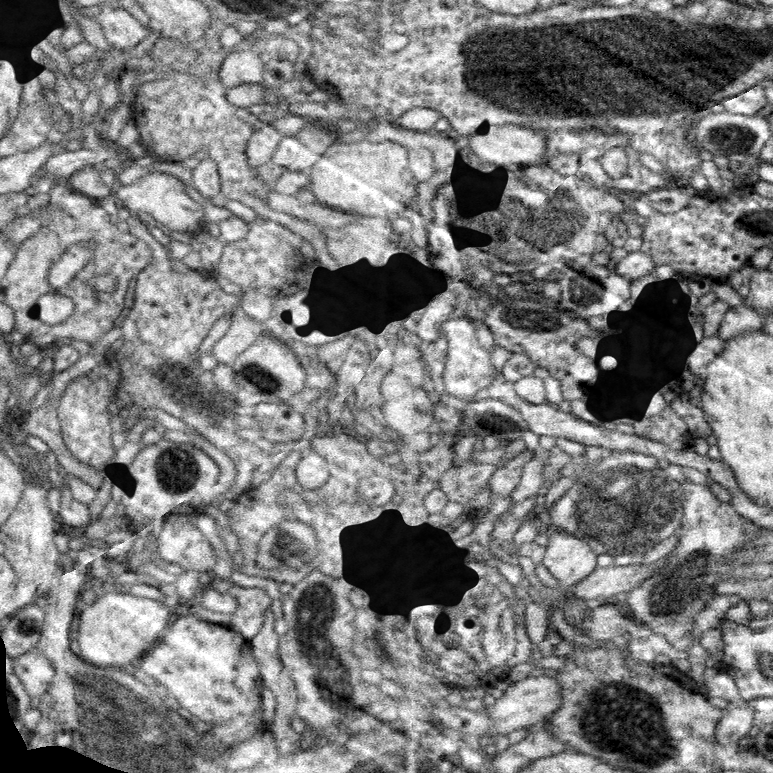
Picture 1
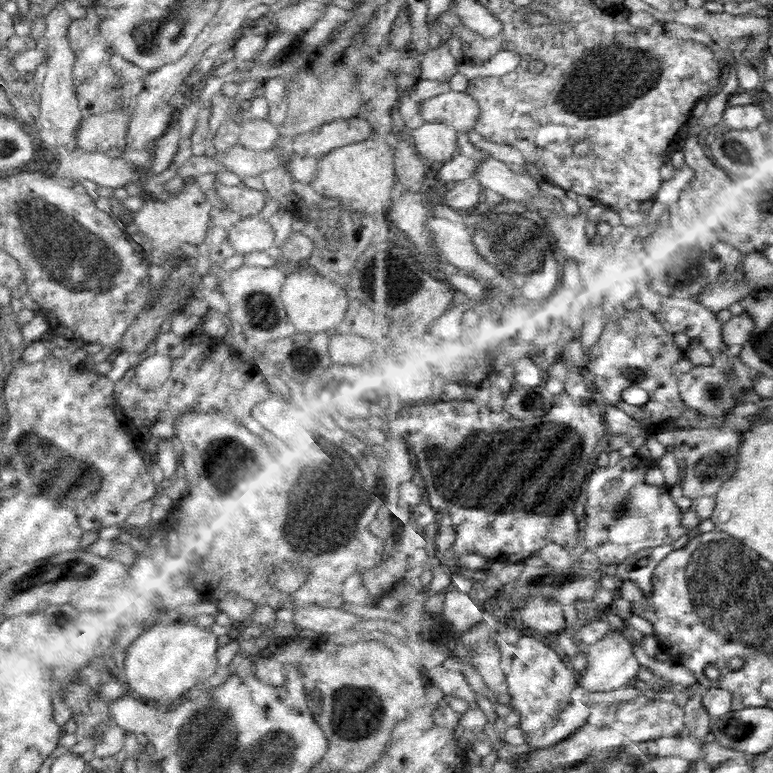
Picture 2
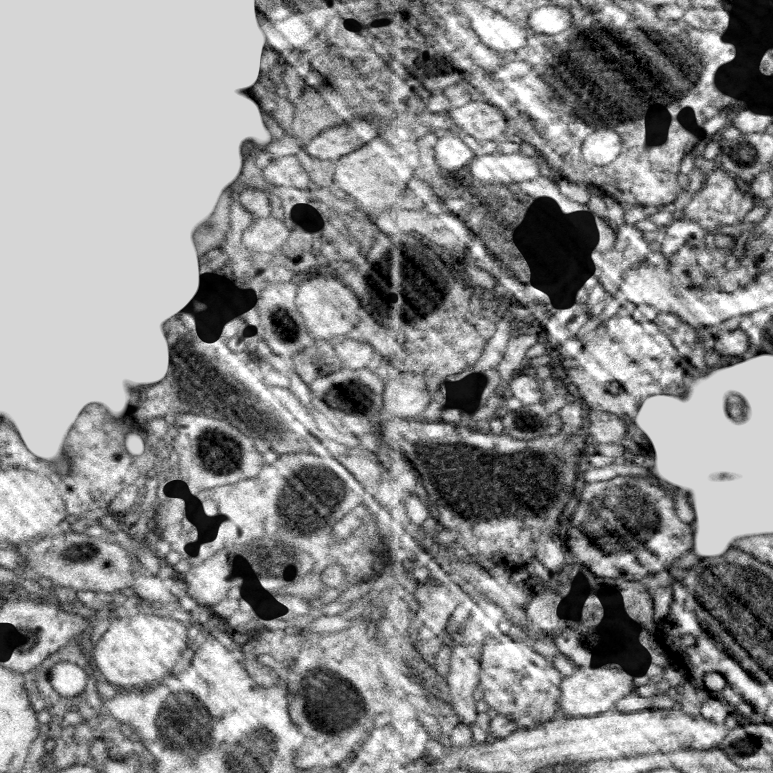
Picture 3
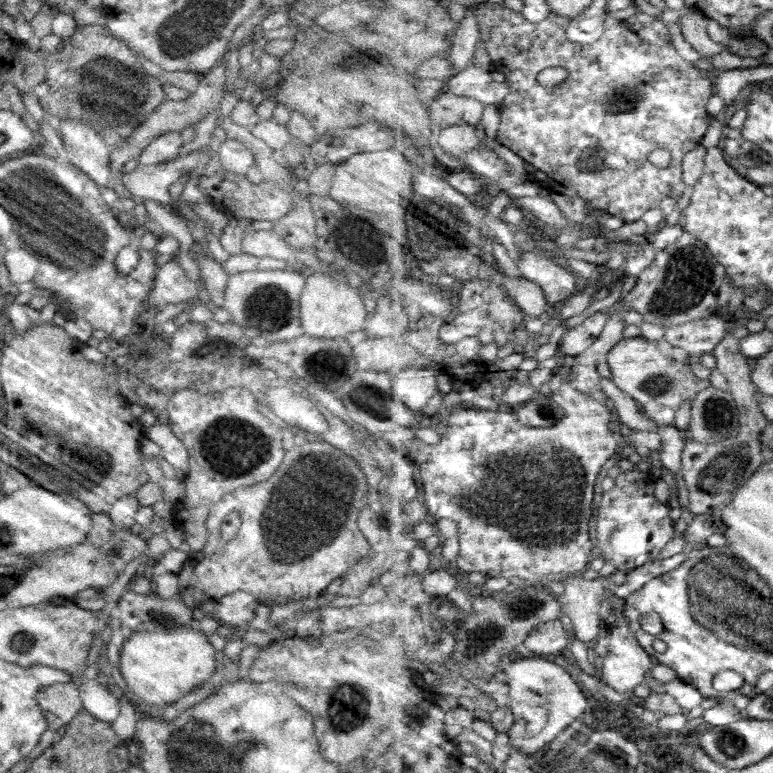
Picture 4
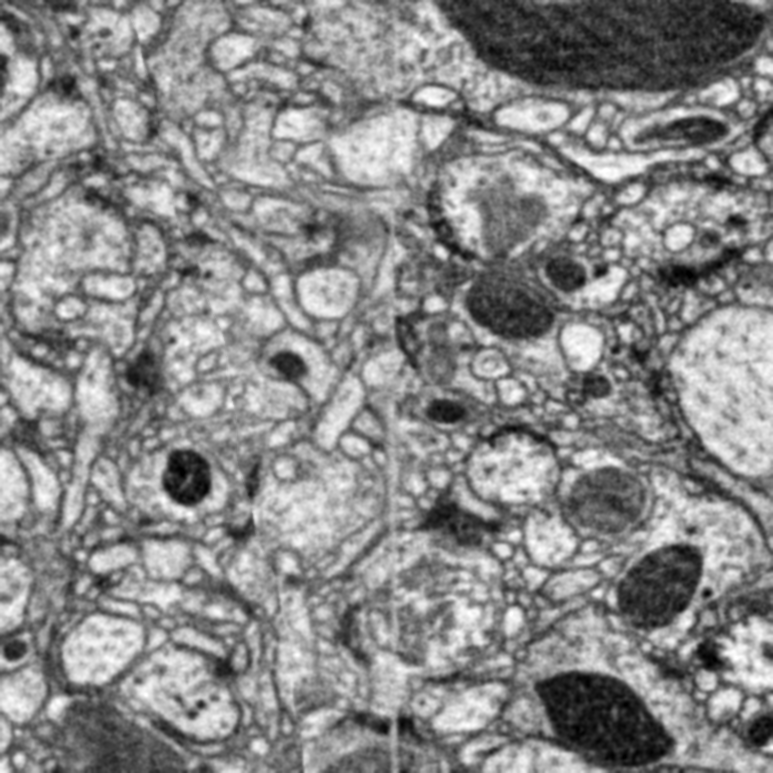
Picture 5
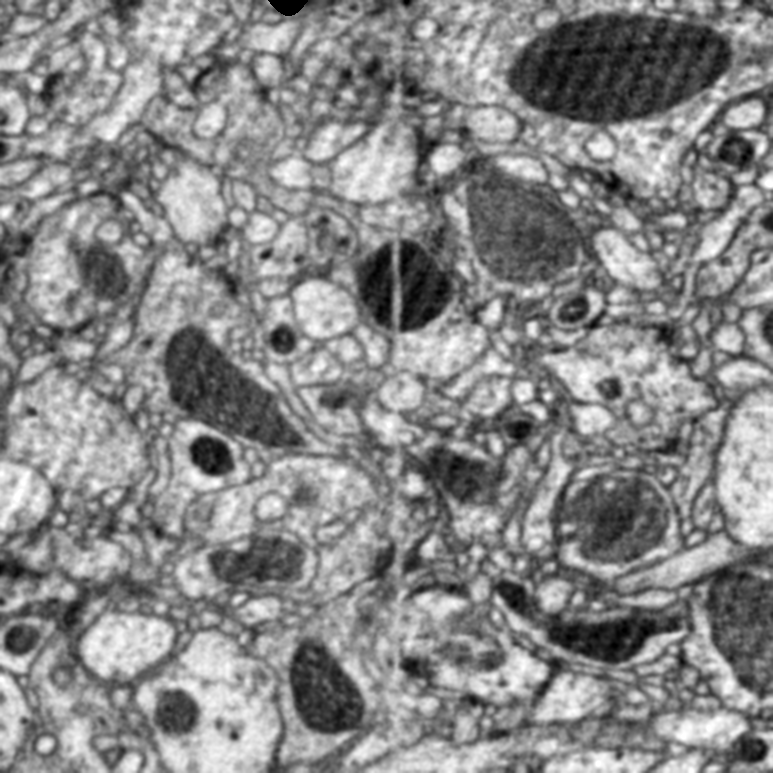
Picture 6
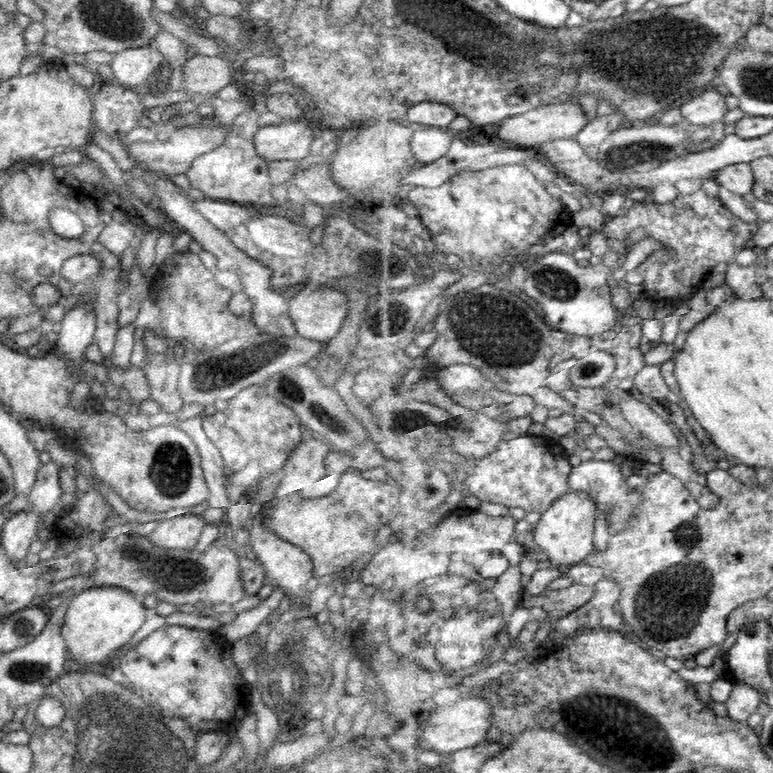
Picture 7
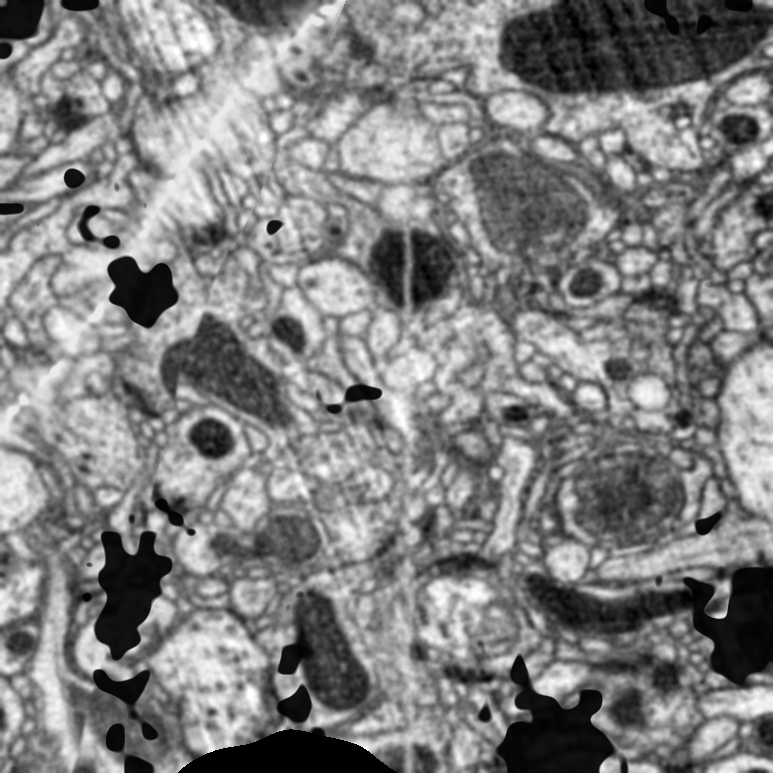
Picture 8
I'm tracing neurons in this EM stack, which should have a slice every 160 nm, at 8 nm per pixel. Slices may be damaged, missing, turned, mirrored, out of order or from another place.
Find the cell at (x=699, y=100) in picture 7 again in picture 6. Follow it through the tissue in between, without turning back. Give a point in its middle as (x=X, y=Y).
(x=751, y=113)

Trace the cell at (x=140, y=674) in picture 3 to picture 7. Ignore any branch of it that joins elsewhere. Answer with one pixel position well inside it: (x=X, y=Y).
(x=98, y=624)

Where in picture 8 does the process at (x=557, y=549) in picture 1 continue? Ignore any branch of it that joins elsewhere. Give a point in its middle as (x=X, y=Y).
(x=569, y=561)

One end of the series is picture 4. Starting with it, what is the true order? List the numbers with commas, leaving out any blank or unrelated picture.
4, 2, 3, 6, 8, 1, 5, 7

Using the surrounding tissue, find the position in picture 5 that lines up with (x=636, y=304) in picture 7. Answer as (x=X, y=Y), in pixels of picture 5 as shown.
(x=644, y=285)

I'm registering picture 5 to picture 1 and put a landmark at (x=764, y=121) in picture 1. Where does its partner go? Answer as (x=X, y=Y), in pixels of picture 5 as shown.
(x=746, y=116)

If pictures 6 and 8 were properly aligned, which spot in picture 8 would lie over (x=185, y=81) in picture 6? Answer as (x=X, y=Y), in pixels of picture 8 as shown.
(x=174, y=102)

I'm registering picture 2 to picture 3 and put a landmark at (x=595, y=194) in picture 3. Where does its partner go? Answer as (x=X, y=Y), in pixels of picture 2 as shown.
(x=578, y=188)

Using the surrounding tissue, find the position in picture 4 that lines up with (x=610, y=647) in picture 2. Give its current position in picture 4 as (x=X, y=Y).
(x=613, y=662)

